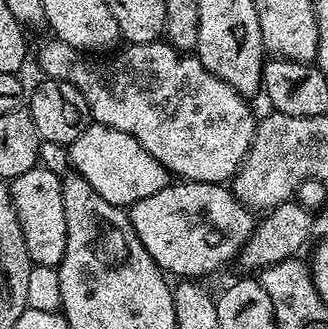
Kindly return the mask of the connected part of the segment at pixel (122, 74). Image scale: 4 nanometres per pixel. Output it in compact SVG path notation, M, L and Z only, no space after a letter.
M53 36L50 37L50 42L45 42L38 48L37 66L42 70L42 75L45 78L54 78L55 80L63 80L64 82L75 84L75 88L79 88L79 92L83 92L83 100L87 100L89 113L96 125L115 128L119 132L127 132L131 136L135 136L135 140L139 140L141 147L147 152L151 152L151 156L155 156L155 160L159 160L159 164L163 164L163 168L169 171L170 175L187 182L228 183L236 174L237 170L240 169L241 165L244 164L258 124L258 119L256 117L253 118L252 108L245 103L248 102L246 95L235 92L235 88L231 88L231 84L227 84L223 80L219 80L219 76L207 72L207 68L203 68L203 64L197 59L196 53L179 51L164 40L144 42L143 44L129 44L124 48L126 50L122 54L114 53L112 56L109 56L114 56L114 58L109 58L106 62L96 62L93 59L96 57L82 56L74 46L66 42L60 42L56 36Z

